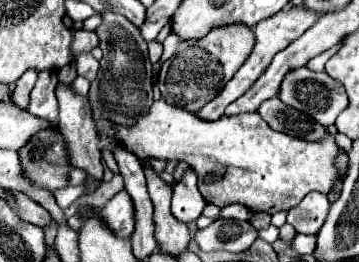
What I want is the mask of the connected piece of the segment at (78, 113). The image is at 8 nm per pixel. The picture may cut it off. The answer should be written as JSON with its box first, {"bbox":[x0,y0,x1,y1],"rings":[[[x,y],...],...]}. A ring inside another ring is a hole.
{"bbox":[57,84,103,178],"rings":[[[69,84],[57,86],[57,100],[59,100],[59,120],[57,126],[61,128],[61,134],[65,138],[71,164],[77,168],[87,170],[93,178],[103,178],[103,164],[101,164],[101,150],[99,150],[99,134],[95,130],[91,104],[87,104],[87,96],[79,96]]]}

